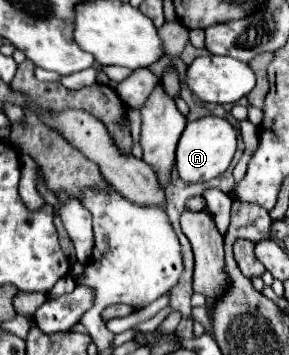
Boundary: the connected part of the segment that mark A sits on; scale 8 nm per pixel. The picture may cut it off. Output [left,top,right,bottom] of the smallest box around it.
[176,116,236,184]

